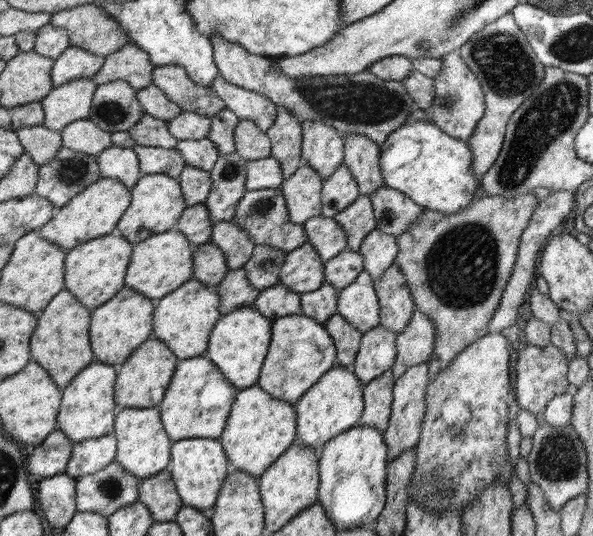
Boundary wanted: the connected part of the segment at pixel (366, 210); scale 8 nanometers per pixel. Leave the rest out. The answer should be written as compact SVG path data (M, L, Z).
M367 195L357 196L351 205L336 213L333 218L345 232L348 248L354 252L359 251L365 236L376 229L371 198Z

